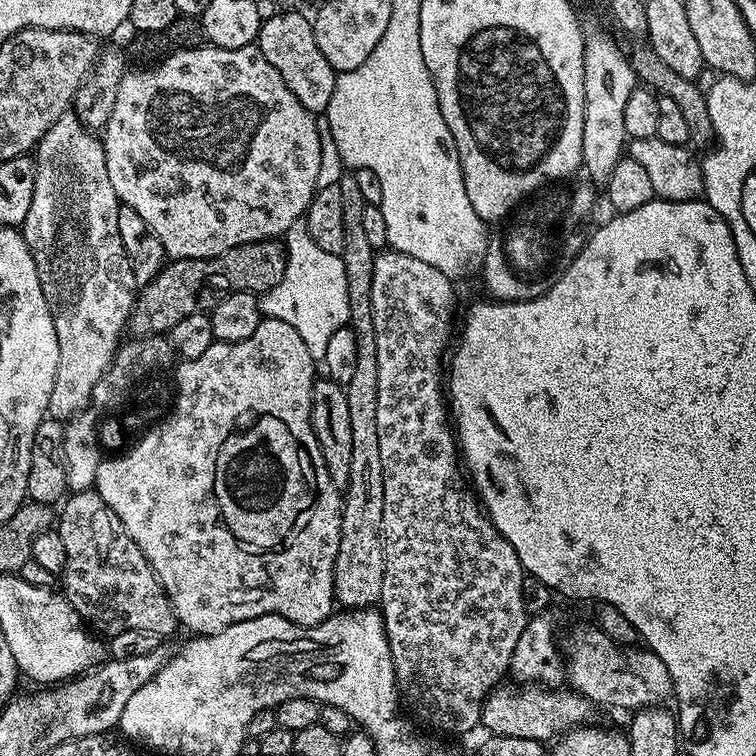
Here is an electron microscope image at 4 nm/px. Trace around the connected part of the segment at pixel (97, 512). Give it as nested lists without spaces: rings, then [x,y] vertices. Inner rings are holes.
[[[94,490],[72,492],[63,501],[60,510],[58,531],[62,538],[62,547],[66,549],[62,594],[74,606],[81,621],[93,629],[96,627],[100,632],[108,632],[109,637],[117,636],[122,630],[154,630],[154,634],[168,638],[178,628],[172,604],[149,566],[148,559],[142,554],[142,550],[138,550],[134,538],[130,538],[130,534],[122,526],[118,514],[114,514],[114,510],[110,510],[110,506],[106,506],[106,502],[102,502],[102,498]]]

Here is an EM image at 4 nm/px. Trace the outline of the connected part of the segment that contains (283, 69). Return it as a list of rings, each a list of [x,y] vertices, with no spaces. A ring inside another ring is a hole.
[[[280,12],[263,21],[260,26],[258,47],[266,62],[282,74],[282,82],[302,102],[302,106],[313,114],[327,113],[328,103],[334,94],[334,86],[338,75],[337,69],[326,62],[322,50],[318,50],[318,42],[314,38],[312,20],[300,12]]]

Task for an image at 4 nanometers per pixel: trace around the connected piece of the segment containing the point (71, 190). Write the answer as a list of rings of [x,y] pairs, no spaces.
[[[76,114],[62,115],[49,126],[34,148],[34,194],[22,225],[22,235],[34,258],[38,282],[52,315],[54,334],[58,334],[58,370],[47,415],[61,422],[72,421],[89,411],[94,388],[112,367],[122,344],[120,335],[129,327],[138,295],[132,263],[118,234],[118,210],[122,205],[110,182],[110,170],[106,170],[103,139],[94,133]]]

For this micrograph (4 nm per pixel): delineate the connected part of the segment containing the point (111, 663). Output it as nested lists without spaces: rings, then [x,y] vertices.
[[[145,657],[128,658],[124,660],[109,659],[101,661],[88,672],[81,668],[76,672],[64,673],[64,676],[52,677],[51,679],[40,679],[27,672],[28,700],[37,700],[37,697],[48,696],[48,692],[60,692],[60,688],[72,688],[72,684],[84,684],[84,688],[92,688],[96,684],[96,700],[92,700],[92,708],[88,708],[88,728],[96,728],[100,735],[105,735],[119,725],[122,712],[130,700],[134,690],[144,685],[149,677],[155,675],[157,665],[146,662]]]

